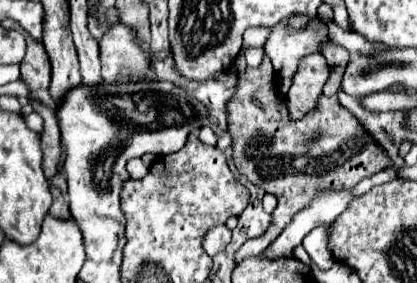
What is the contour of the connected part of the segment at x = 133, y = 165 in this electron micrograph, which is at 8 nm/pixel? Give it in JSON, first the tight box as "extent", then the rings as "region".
{"extent":[126,158,149,180],"region":[[[133,158],[128,161],[126,169],[130,174],[130,177],[134,180],[142,179],[149,171],[149,167],[144,165],[141,158]]]}

